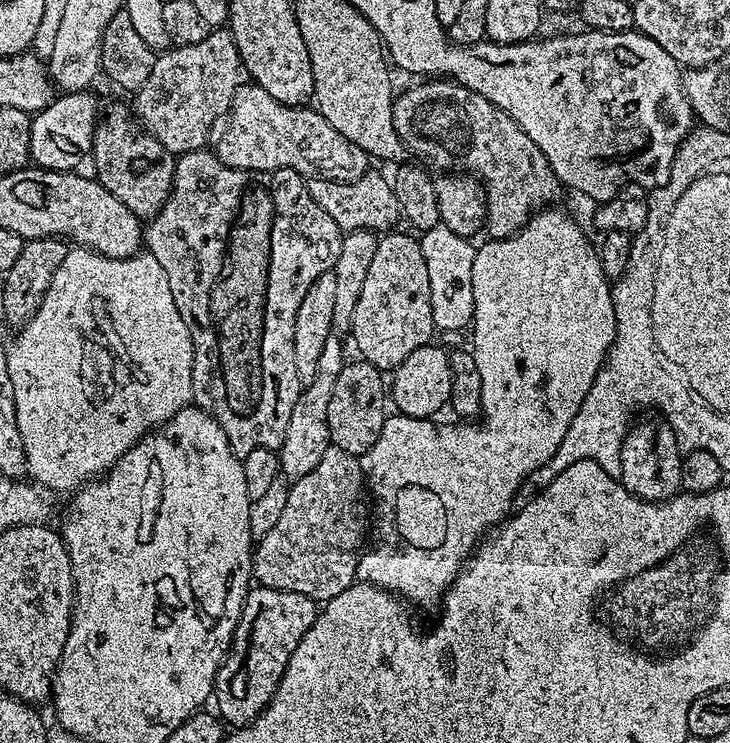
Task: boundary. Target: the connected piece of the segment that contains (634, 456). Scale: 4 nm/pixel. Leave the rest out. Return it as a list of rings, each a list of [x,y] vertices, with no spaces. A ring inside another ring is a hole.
[[[655,418],[645,424],[633,423],[624,435],[620,451],[620,475],[624,489],[632,492],[639,500],[671,500],[681,491],[680,462],[682,453],[674,438],[674,430],[667,420]]]

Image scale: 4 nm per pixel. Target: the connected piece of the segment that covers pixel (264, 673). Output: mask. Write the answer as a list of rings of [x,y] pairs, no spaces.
[[[259,586],[249,591],[234,630],[232,647],[216,675],[214,708],[225,725],[248,724],[263,714],[264,707],[278,690],[278,682],[290,662],[290,654],[294,654],[298,642],[302,642],[302,634],[314,626],[317,611],[317,601],[306,598],[306,594]]]

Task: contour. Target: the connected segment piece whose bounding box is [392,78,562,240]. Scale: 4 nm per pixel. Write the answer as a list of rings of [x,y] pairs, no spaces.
[[[428,78],[416,82],[413,88],[393,99],[392,117],[401,144],[425,165],[437,164],[448,168],[444,170],[452,170],[456,164],[452,152],[464,152],[468,172],[480,175],[478,180],[485,204],[484,228],[491,239],[505,240],[522,231],[530,217],[555,205],[562,193],[561,182],[550,162],[546,162],[546,154],[530,142],[530,134],[526,134],[510,114],[494,106],[494,102],[454,80]]]

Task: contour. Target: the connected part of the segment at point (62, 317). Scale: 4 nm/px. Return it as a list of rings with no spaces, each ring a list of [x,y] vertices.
[[[69,247],[66,258],[62,258],[62,266],[58,266],[50,282],[50,290],[46,290],[46,298],[42,298],[42,306],[38,306],[38,310],[19,332],[20,336],[14,337],[12,344],[7,345],[10,382],[14,382],[18,434],[22,434],[22,450],[26,450],[27,475],[33,476],[31,479],[45,489],[48,487],[56,492],[75,493],[76,489],[89,480],[114,467],[122,454],[130,451],[147,432],[165,424],[174,414],[178,414],[178,410],[189,407],[192,400],[194,346],[190,330],[186,330],[186,322],[182,322],[182,314],[178,314],[178,306],[174,306],[174,294],[170,294],[166,270],[162,270],[158,258],[154,258],[146,250],[141,250],[130,258],[108,258],[88,248]]]

